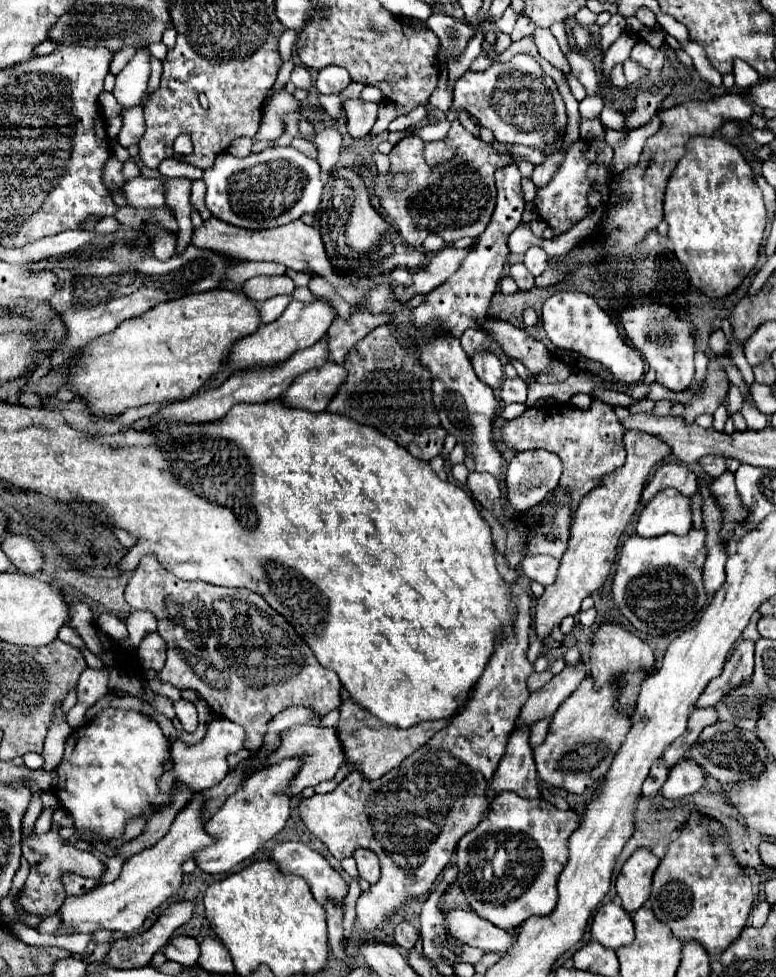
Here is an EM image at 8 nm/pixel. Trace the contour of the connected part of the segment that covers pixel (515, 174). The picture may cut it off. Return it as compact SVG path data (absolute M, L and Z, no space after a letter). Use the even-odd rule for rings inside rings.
M508 164L502 170L496 170L496 208L492 214L492 220L488 228L476 238L476 244L472 246L472 252L464 258L458 272L452 274L444 284L434 288L428 296L424 296L424 302L414 308L416 324L428 324L428 320L440 320L452 336L462 336L464 330L470 326L478 326L478 320L486 316L486 310L490 306L490 298L494 296L500 280L504 278L504 264L508 260L508 236L512 230L520 224L522 212L524 212L524 198L520 188L520 172L516 164Z

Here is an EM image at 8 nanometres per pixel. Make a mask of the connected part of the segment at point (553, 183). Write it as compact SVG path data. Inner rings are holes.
M576 140L572 146L568 146L564 160L558 166L558 170L554 172L554 176L550 178L550 182L536 190L536 198L534 198L536 214L540 214L540 218L552 228L554 236L564 234L570 226L580 222L580 218L584 218L592 212L592 208L588 204L588 194L590 194L588 164L590 162L584 158L586 148L588 148L588 144L582 142L582 140Z

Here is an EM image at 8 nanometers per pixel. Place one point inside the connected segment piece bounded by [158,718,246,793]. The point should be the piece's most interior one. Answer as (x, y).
(199, 767)

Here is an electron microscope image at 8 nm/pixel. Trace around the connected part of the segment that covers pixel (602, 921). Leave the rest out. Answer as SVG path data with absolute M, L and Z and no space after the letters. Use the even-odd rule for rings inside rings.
M610 902L610 904L600 906L598 912L594 914L590 934L602 946L618 950L620 946L632 944L634 924L630 920L630 914L624 912L622 906Z

